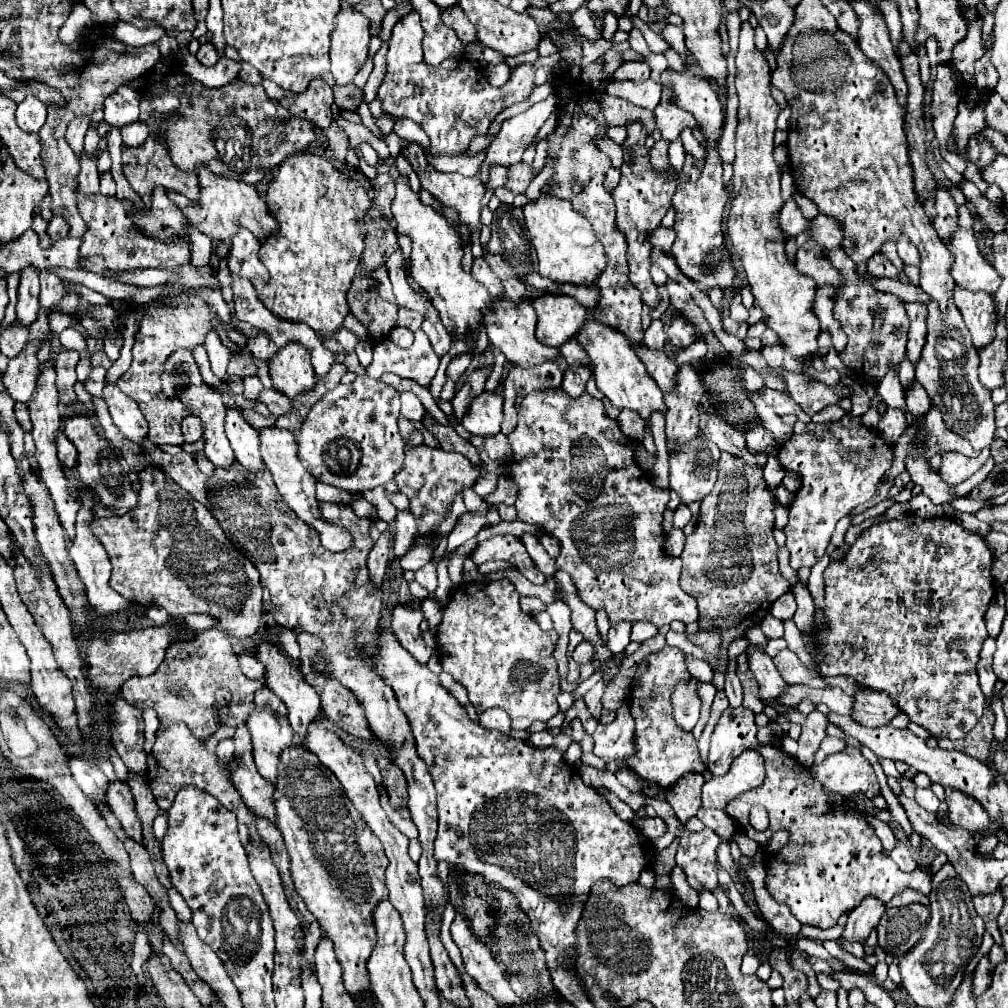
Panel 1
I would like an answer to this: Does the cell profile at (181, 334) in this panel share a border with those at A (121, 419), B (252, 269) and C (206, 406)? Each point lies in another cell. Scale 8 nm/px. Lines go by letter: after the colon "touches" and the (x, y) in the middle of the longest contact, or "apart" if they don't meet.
A: touches (135, 404)
B: apart
C: touches (185, 406)

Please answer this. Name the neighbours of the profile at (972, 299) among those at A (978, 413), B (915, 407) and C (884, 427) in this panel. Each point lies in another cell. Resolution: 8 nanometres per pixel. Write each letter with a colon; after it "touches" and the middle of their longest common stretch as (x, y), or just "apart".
A: touches (964, 322)
B: apart
C: apart

